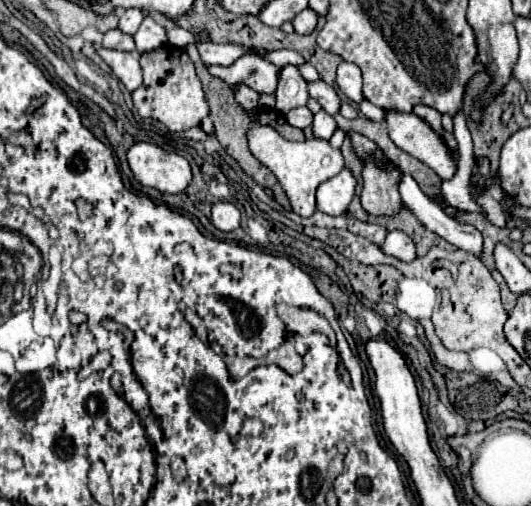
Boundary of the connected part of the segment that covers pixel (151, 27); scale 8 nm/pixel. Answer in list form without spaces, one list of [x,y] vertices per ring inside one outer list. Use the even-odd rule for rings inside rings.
[[[146,16],[138,32],[134,34],[134,42],[136,42],[136,52],[146,54],[150,50],[158,50],[158,46],[166,46],[168,36],[166,30],[152,16]]]

